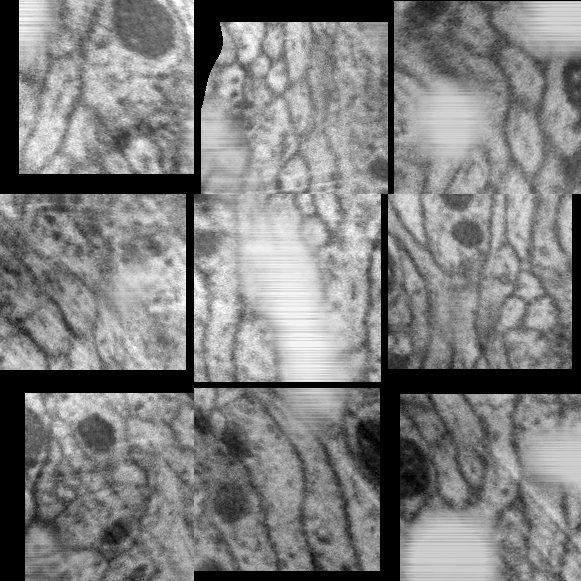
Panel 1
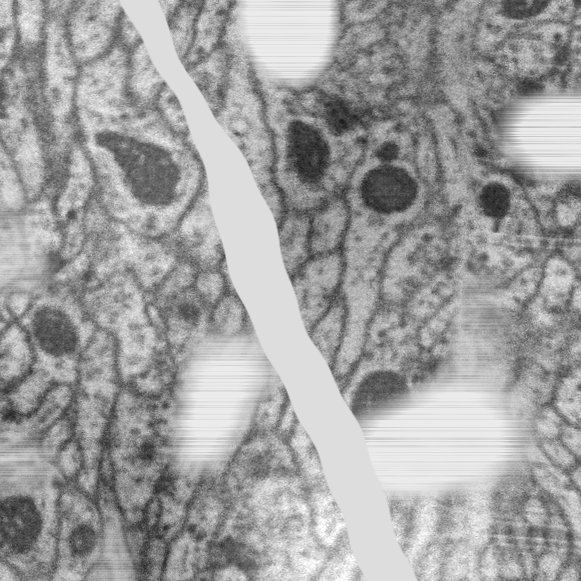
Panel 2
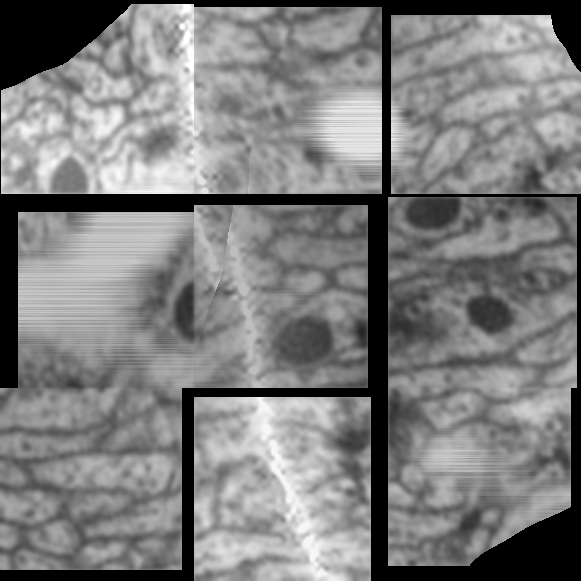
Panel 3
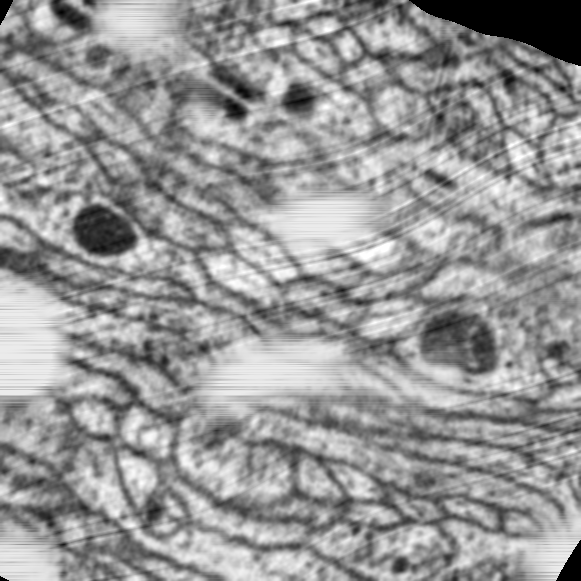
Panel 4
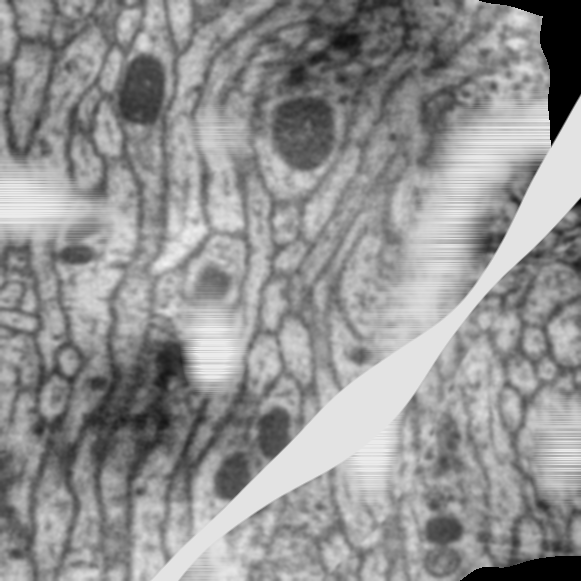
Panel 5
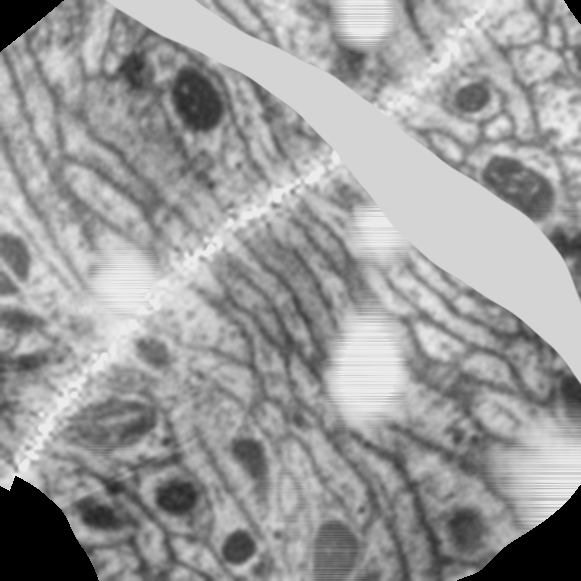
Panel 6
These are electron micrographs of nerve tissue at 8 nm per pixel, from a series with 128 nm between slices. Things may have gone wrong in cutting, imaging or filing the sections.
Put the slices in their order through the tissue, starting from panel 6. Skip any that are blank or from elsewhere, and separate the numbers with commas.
6, 4, 5, 1, 3, 2

